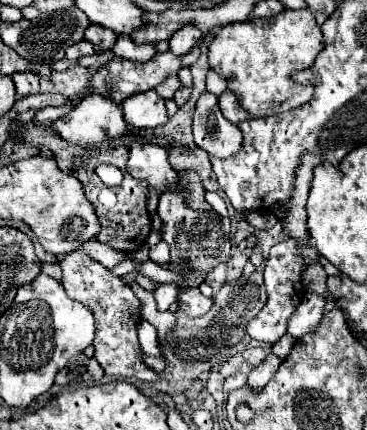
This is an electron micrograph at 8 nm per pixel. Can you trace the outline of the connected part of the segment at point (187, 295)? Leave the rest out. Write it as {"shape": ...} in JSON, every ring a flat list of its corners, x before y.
{"shape":[[189,289,185,293,181,293,181,307,185,313,189,313,189,317,199,317,205,315,213,305,213,299,203,297,199,289]]}

